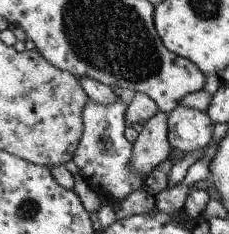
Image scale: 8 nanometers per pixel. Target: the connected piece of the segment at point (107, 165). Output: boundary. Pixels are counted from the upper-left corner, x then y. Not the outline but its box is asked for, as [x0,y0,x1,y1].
[73,98,151,206]

